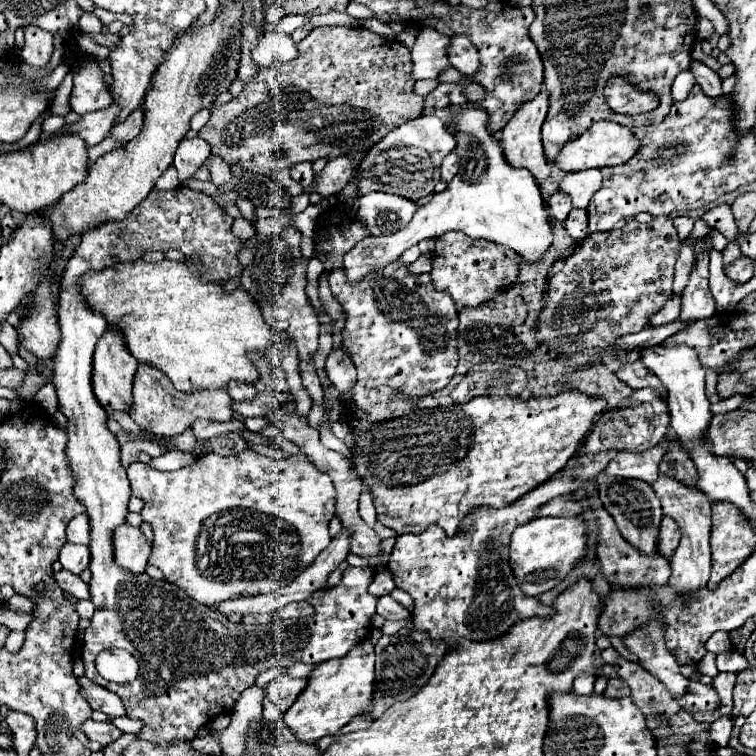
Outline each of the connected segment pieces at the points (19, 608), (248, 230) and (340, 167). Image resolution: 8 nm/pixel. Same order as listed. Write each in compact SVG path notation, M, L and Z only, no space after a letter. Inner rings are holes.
M13 595L5 605L15 613L31 613L33 611L33 603L25 595Z
M235 219L235 223L233 223L233 235L239 237L241 241L245 241L245 239L255 235L255 227L253 227L253 223L249 223L245 219Z
M337 157L329 161L321 173L313 177L313 187L319 195L331 197L345 187L345 183L351 179L351 171L353 171L351 161L347 157Z

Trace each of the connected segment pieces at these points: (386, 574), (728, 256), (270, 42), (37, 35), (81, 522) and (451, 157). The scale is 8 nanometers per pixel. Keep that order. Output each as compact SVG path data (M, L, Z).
M381 569L375 573L373 583L369 585L369 593L375 597L381 595L389 595L395 589L395 581L393 581L393 573L389 569Z
M729 241L727 247L721 251L721 255L723 255L723 265L727 267L731 261L737 261L743 253L741 253L741 247L737 241Z
M265 31L261 35L257 47L253 49L251 57L259 67L285 65L285 63L297 59L297 45L285 33L269 33L269 31Z
M37 25L25 27L25 45L21 47L21 59L31 67L47 65L53 53L53 35L45 33L45 29L37 29Z
M85 513L73 517L67 525L67 541L69 543L83 543L87 545L89 541L89 519Z
M449 153L441 165L441 181L449 183L455 177L457 169L459 169L459 157L455 153Z

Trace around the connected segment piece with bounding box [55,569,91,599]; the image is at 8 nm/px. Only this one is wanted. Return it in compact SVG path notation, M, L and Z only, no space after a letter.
M63 569L63 571L55 573L55 581L57 581L57 585L59 585L63 591L71 593L71 595L77 597L77 599L91 599L89 585L83 583L83 581L79 579L79 575L73 575L73 573L69 573L69 571Z

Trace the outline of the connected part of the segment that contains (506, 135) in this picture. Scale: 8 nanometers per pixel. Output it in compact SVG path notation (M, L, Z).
M543 89L535 99L521 105L521 109L517 109L517 113L511 117L511 121L501 129L501 143L503 143L505 159L511 165L529 169L533 173L533 177L537 179L537 183L547 179L549 173L551 173L549 161L545 159L543 145L541 145L541 125L543 125L543 121L547 117L547 105L549 105L549 93Z

